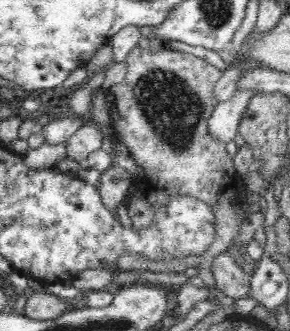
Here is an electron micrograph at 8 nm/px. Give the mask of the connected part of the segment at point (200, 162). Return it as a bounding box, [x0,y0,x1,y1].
[105,47,252,274]

